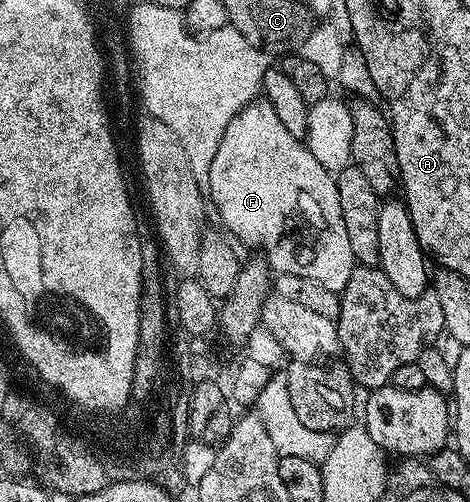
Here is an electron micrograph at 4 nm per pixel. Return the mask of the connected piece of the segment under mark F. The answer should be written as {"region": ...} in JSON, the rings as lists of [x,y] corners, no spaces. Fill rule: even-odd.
{"region":[[[266,99],[250,101],[225,127],[205,189],[223,220],[222,228],[228,234],[256,233],[255,241],[276,274],[301,275],[342,294],[357,262],[341,219],[335,177],[277,119]]]}

